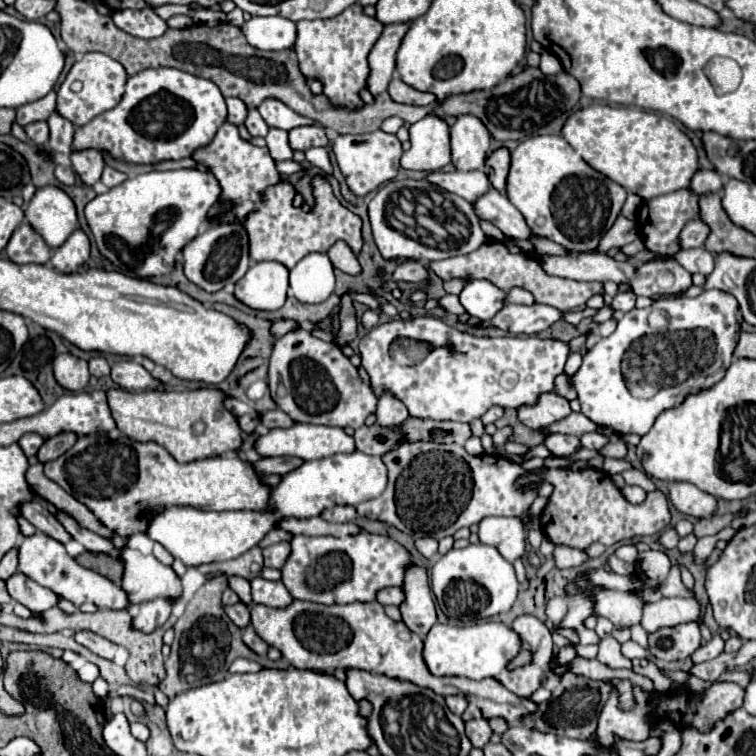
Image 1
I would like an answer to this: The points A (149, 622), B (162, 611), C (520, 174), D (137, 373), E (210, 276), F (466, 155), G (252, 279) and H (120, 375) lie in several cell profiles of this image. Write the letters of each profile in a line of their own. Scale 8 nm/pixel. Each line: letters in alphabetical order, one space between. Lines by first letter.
A B
C
D H
E
F
G

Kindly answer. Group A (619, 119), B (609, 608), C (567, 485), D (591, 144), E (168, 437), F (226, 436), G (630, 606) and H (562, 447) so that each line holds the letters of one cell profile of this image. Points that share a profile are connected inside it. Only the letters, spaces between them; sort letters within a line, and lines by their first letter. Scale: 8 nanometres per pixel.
A D
B G
C
E F
H

